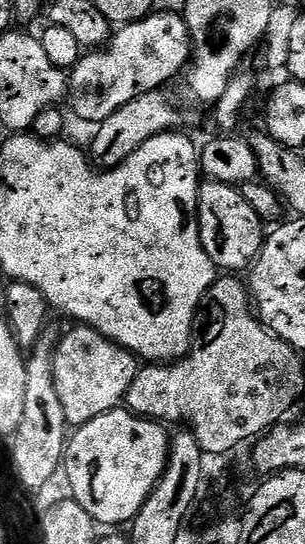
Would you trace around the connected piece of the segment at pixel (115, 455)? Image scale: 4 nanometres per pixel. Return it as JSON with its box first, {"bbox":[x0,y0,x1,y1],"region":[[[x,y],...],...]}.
{"bbox":[63,408,171,528],"region":[[[124,408],[95,416],[72,431],[65,448],[63,478],[69,481],[72,501],[78,502],[105,528],[132,523],[159,484],[169,462],[171,434],[162,423],[141,418]]]}

